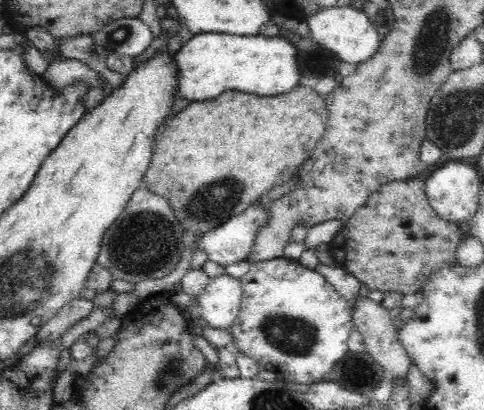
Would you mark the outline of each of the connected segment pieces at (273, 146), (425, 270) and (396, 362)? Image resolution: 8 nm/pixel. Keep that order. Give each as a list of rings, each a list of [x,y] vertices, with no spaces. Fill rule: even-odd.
[[[300,86],[290,94],[280,94],[274,98],[228,90],[214,100],[192,102],[168,122],[160,138],[157,138],[156,150],[153,150],[142,184],[168,202],[184,231],[202,238],[230,218],[242,214],[267,191],[297,175],[299,167],[311,157],[324,136],[327,118],[325,101],[308,86]]]
[[[410,178],[381,186],[376,194],[372,194],[368,204],[361,207],[344,224],[328,248],[334,260],[340,263],[340,268],[353,275],[358,282],[364,282],[369,290],[382,290],[384,293],[396,291],[404,294],[420,290],[440,268],[456,267],[455,254],[466,234],[466,231],[456,224],[441,220],[429,206],[425,194],[425,181]]]
[[[356,294],[356,302],[352,304],[351,311],[353,326],[364,338],[365,350],[369,355],[386,372],[390,372],[394,376],[393,378],[407,378],[411,360],[404,345],[398,339],[400,330],[396,326],[395,319],[390,317],[390,311],[368,296],[360,294]]]

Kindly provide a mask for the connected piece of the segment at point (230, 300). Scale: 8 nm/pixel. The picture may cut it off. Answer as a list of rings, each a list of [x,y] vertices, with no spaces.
[[[228,274],[210,278],[198,296],[201,317],[211,328],[229,329],[239,313],[242,292],[241,280]]]

